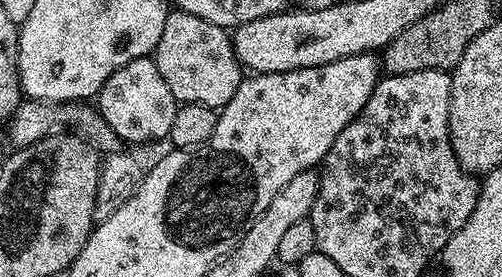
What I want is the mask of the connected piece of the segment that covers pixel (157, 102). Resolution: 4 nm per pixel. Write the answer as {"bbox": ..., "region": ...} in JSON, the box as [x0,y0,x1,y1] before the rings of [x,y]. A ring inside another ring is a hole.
{"bbox":[96,56,179,145],"region":[[[153,56],[132,59],[132,63],[124,63],[124,67],[112,71],[96,98],[97,111],[108,127],[116,131],[121,141],[134,145],[169,138],[179,104],[172,91],[168,91],[168,83],[160,76],[160,67],[156,67]]]}

